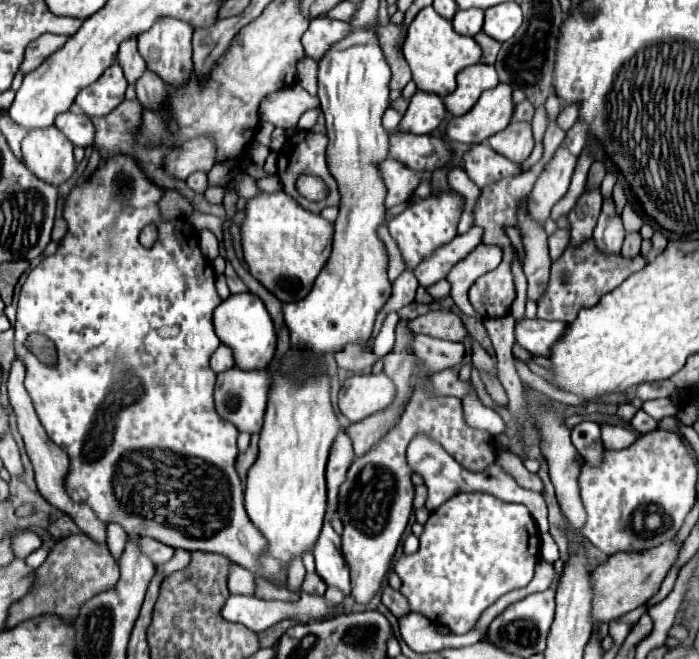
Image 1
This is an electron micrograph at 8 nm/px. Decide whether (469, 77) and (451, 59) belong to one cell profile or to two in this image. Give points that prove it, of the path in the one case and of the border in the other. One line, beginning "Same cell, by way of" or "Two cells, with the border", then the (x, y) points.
Two cells, with the border (443, 99), (457, 88), (456, 76), (464, 68), (472, 64), (481, 63)

